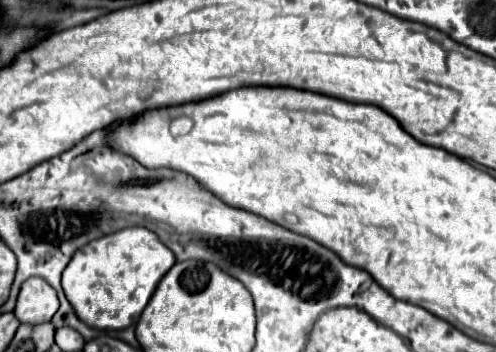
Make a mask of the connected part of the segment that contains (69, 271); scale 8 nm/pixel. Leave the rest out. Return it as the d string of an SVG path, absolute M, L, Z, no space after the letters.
M133 226L81 246L63 270L61 286L77 316L91 328L121 330L135 326L159 280L175 264L173 252L147 228Z

